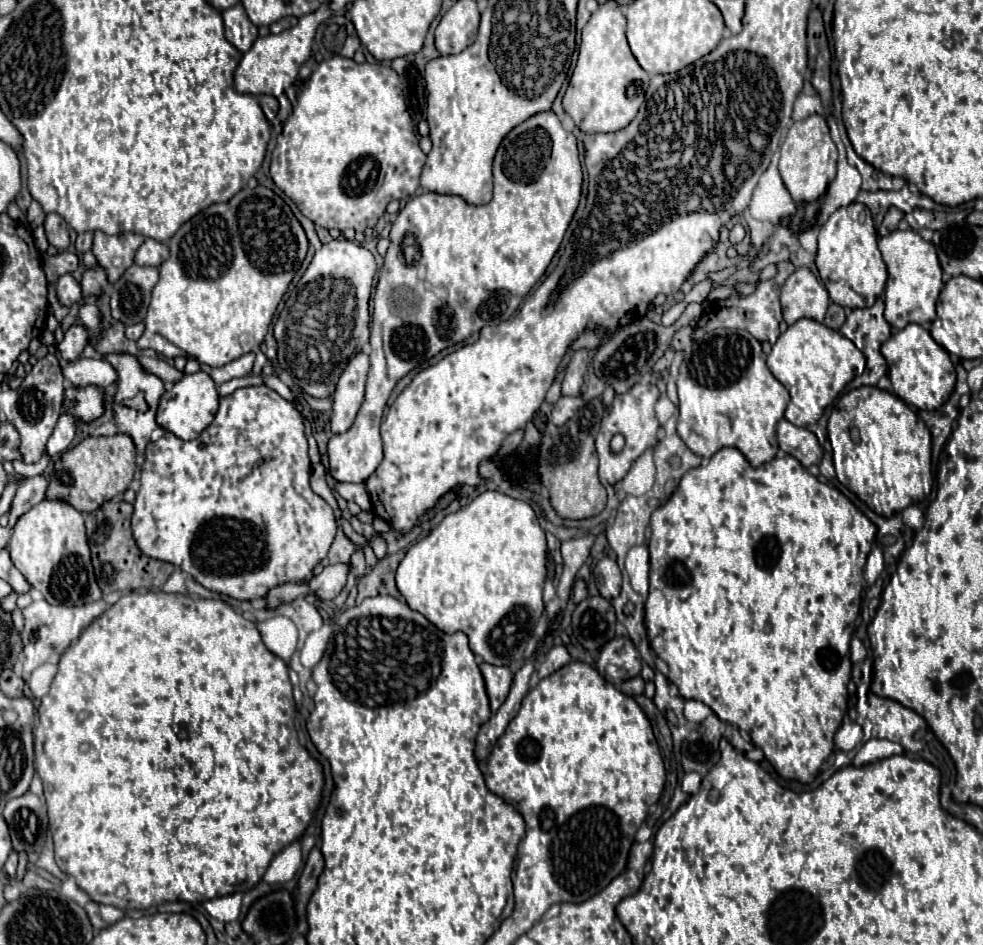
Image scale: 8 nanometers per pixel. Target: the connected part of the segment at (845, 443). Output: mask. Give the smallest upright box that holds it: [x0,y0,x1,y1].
[827,386,931,516]

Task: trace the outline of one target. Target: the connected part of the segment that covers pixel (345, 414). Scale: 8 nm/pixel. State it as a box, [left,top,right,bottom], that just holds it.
[331,352,369,434]

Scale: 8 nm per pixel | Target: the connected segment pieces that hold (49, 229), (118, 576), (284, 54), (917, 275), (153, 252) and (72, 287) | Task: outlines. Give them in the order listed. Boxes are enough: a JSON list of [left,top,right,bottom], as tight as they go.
[[43,214,69,250],[87,500,175,594],[235,2,331,98],[879,230,943,330],[135,238,169,266],[57,274,83,306]]

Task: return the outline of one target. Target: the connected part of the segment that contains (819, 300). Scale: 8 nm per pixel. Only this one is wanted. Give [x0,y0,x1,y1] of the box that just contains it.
[781,268,829,324]

